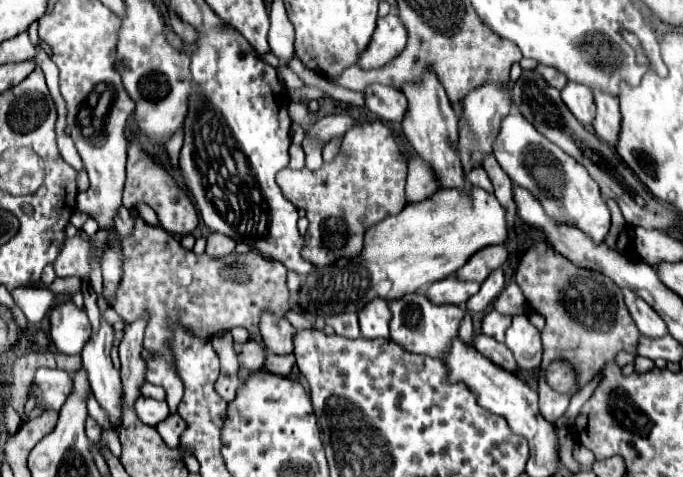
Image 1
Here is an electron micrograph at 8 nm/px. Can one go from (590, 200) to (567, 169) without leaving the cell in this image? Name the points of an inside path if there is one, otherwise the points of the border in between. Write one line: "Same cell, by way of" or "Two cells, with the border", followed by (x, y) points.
Same cell, by way of (580, 184)

